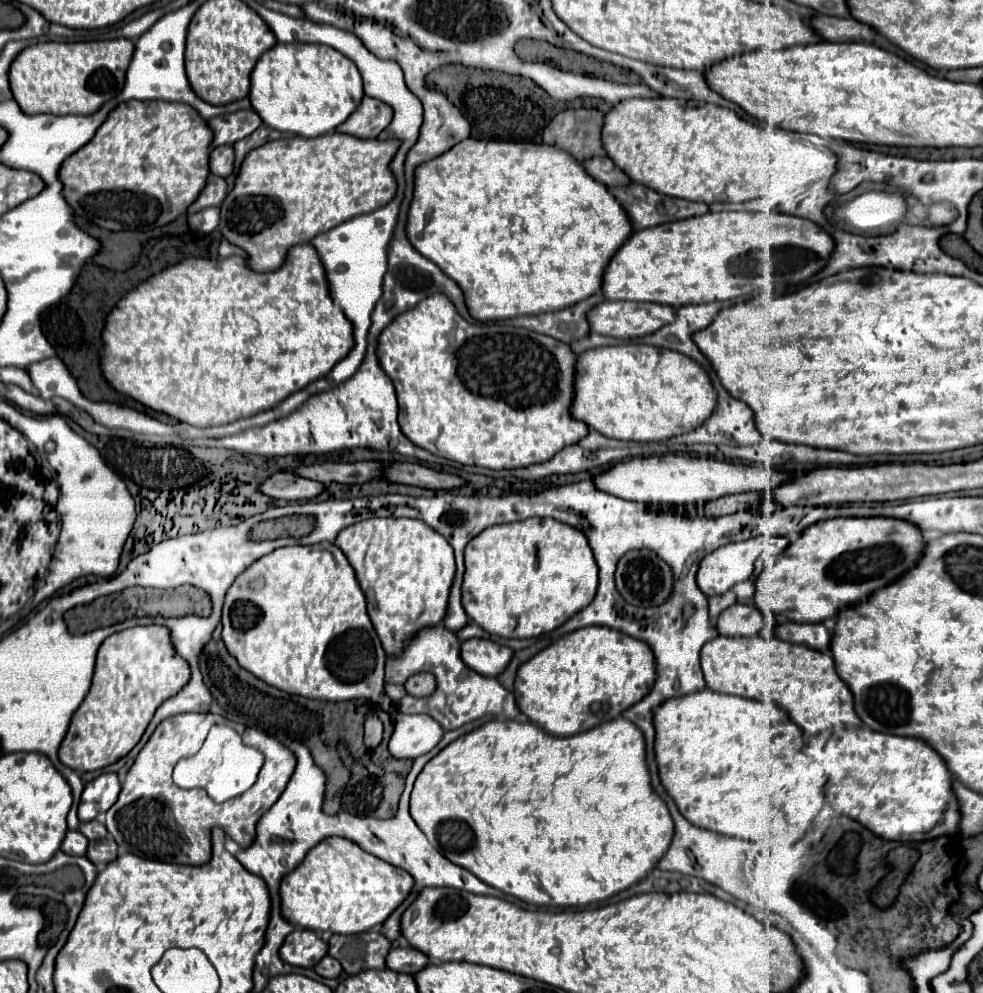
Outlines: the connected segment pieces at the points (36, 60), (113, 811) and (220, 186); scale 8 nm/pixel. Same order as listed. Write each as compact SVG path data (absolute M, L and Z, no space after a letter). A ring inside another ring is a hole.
M45 41L29 45L9 69L9 85L13 99L23 113L51 113L51 115L89 115L105 101L119 95L125 71L133 57L133 41L87 41L87 43L55 43Z
M181 713L181 715L173 715L173 717L169 717L169 719L165 719L165 721L161 721L157 725L155 733L145 743L145 747L139 751L135 763L131 765L131 769L129 769L129 773L125 777L125 783L121 787L119 799L107 811L107 831L117 841L119 853L133 853L137 857L145 857L145 859L153 859L153 861L165 861L165 863L203 865L211 857L211 827L215 827L215 825L221 827L225 833L229 833L229 837L235 843L239 843L241 847L251 845L251 841L255 839L255 825L257 825L259 817L281 797L281 793L285 791L287 781L291 779L291 775L295 771L295 765L297 765L297 759L295 759L293 751L289 751L283 743L279 743L275 737L271 737L267 733L261 733L261 731L251 729L251 727L239 727L237 723L231 723L231 721L223 719L221 715L213 715L213 713ZM217 723L225 723L225 725L235 727L243 735L245 745L251 745L251 747L259 749L265 755L265 763L263 763L263 767L259 771L257 783L249 791L245 791L245 795L237 795L237 799L229 799L225 803L213 803L209 799L209 795L205 795L205 791L201 791L201 789L189 789L189 791L179 789L171 779L173 767L177 765L177 761L183 759L183 757L195 755L201 749L209 729L213 725L217 725Z
M209 175L201 195L197 197L195 203L189 205L187 213L197 213L197 211L201 211L205 207L215 207L215 205L221 203L221 199L225 199L225 195L227 195L227 183L225 183L225 179L217 177L217 175Z

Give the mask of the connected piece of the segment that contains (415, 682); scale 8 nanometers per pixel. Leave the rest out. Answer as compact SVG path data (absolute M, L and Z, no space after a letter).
M415 673L405 681L405 691L413 697L427 697L435 691L435 677L431 673Z

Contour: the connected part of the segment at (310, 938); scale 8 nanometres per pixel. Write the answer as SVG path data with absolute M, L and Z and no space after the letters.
M295 929L285 937L279 955L289 965L315 967L327 955L327 943L309 929Z

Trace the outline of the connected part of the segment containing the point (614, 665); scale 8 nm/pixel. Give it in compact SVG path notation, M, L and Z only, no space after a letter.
M601 625L577 629L563 635L553 645L541 649L535 657L525 661L515 675L515 699L523 715L537 723L547 733L565 737L589 731L605 721L619 717L633 703L641 701L655 683L655 659L649 645L633 639L621 631L607 629Z

